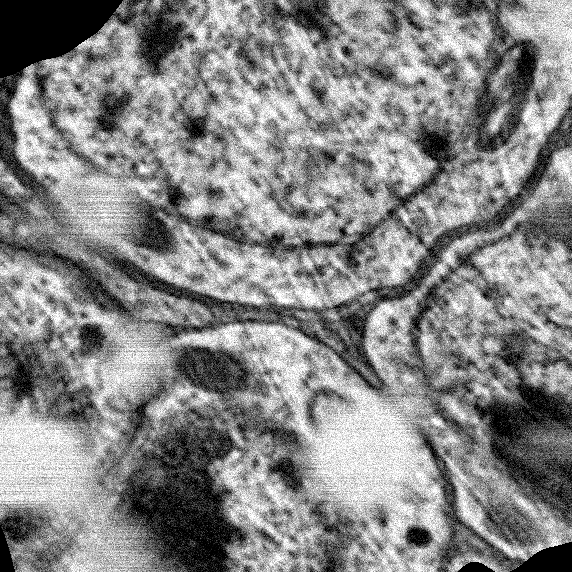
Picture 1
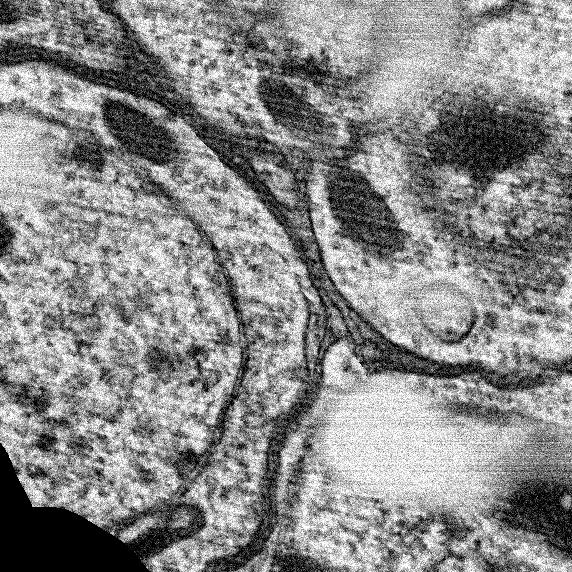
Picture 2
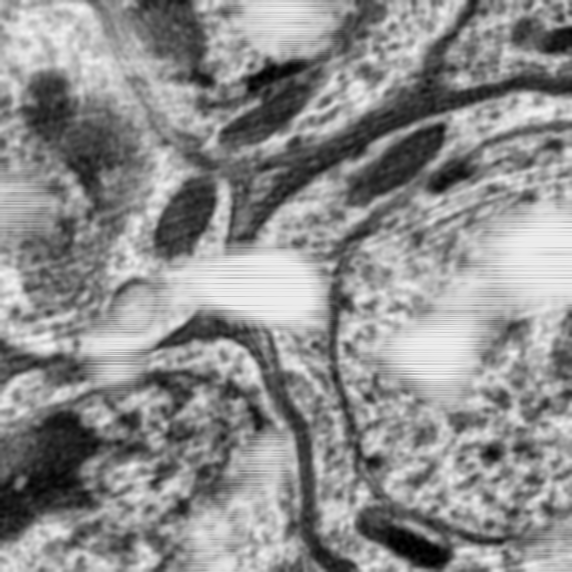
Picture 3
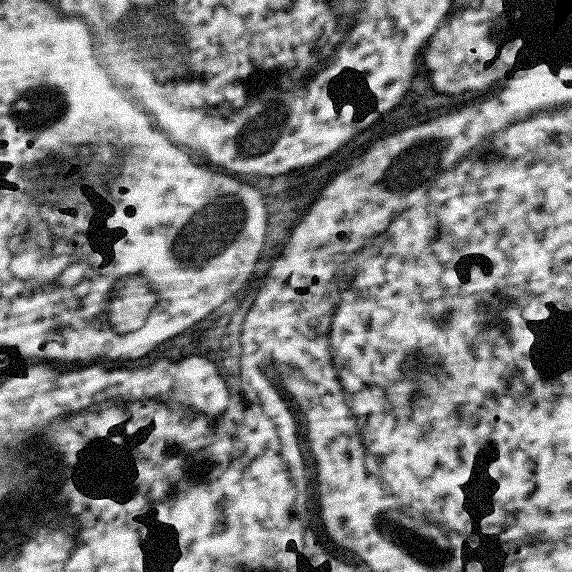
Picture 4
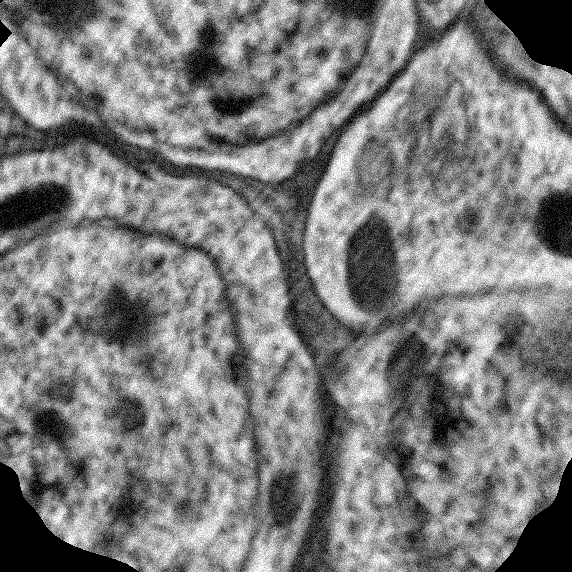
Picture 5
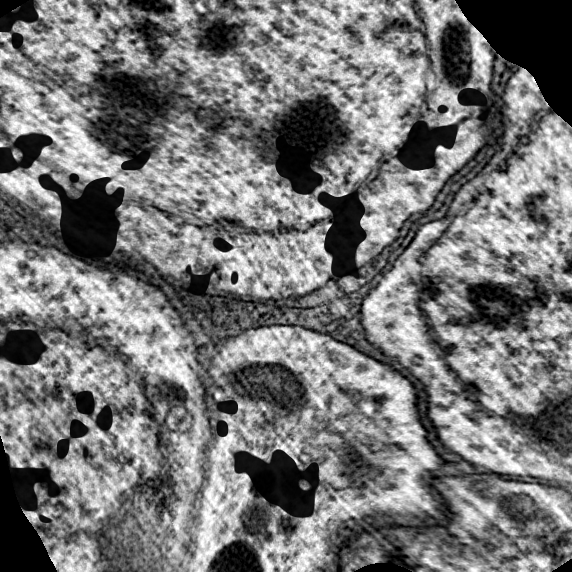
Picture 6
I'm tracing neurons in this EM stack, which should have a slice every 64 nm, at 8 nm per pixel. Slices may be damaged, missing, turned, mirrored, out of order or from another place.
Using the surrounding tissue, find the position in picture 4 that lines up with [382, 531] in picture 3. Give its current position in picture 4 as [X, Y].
[395, 530]

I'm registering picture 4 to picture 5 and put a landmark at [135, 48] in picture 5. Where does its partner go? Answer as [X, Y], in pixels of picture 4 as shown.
[233, 523]

